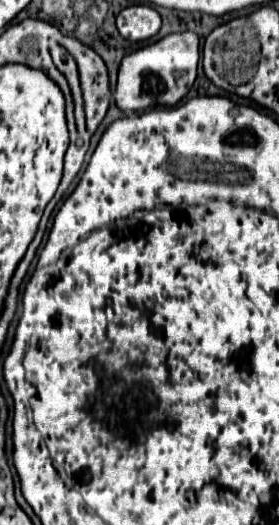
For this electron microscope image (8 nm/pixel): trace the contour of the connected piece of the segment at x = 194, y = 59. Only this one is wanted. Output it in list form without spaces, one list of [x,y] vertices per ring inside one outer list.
[[[194,32],[170,34],[154,44],[148,44],[132,54],[128,54],[118,72],[116,84],[116,104],[124,112],[138,112],[150,110],[158,106],[176,106],[192,88],[196,80],[196,66],[198,66],[198,36]]]

